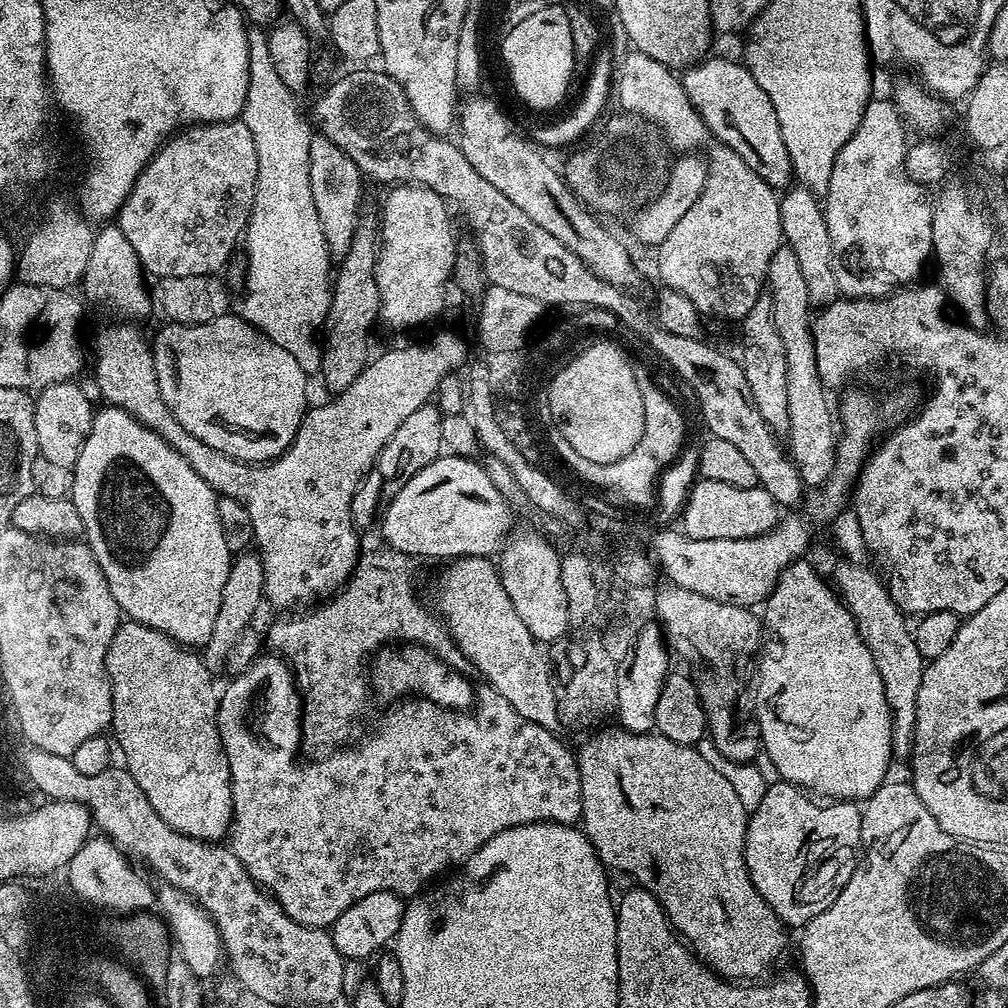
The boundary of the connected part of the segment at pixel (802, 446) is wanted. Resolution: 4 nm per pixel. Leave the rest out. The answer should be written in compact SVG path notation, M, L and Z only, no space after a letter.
M781 246L770 258L766 292L770 300L770 313L774 327L782 340L786 356L787 407L789 428L786 433L786 451L796 464L800 479L809 489L819 489L828 480L836 461L838 424L832 421L832 408L828 405L829 389L824 387L818 374L818 362L814 354L810 303L801 267L794 250Z

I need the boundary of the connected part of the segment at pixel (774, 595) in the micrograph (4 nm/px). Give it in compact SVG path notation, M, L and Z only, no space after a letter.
M801 558L786 566L762 605L762 647L758 652L760 665L756 668L756 721L763 755L768 755L770 763L776 767L776 776L789 784L796 784L809 794L827 798L832 802L863 802L879 790L880 785L889 779L888 763L894 760L892 750L892 715L886 702L886 690L882 690L882 674L878 674L878 666L874 666L874 657L866 650L866 642L856 629L856 620L850 613L843 600L825 580L816 573L814 565L808 558Z

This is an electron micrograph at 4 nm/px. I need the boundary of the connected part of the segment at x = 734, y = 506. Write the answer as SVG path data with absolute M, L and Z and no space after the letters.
M700 478L693 484L684 504L682 531L684 535L690 538L750 538L751 536L760 536L776 527L778 523L776 511L778 511L776 500L764 488L759 486L754 488L729 486L726 482L710 482Z

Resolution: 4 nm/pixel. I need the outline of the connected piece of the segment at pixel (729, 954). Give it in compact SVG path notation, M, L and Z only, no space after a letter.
M613 726L613 728L601 727L593 731L588 741L581 746L580 752L576 756L576 768L580 772L580 801L582 810L580 820L582 821L582 831L594 846L596 856L605 869L616 872L625 872L639 887L644 888L660 904L660 909L672 923L673 929L686 941L689 949L703 963L707 964L717 976L729 982L756 982L760 976L784 951L788 948L789 929L770 910L766 898L758 894L754 882L750 882L750 874L746 870L746 858L744 857L744 842L746 840L746 830L748 829L748 817L750 815L742 806L742 798L734 794L734 786L722 778L722 774L716 769L715 763L707 760L699 751L699 747L690 744L679 744L670 742L670 738L650 732L627 732L624 728Z

